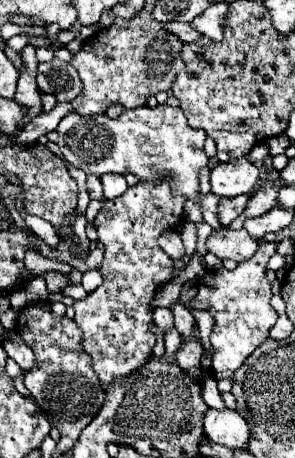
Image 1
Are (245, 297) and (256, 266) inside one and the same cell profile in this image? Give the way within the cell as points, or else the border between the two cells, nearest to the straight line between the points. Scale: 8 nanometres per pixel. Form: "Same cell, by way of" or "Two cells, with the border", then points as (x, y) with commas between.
Same cell, by way of (252, 283)

